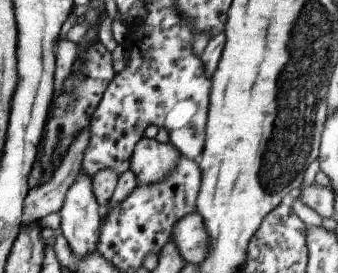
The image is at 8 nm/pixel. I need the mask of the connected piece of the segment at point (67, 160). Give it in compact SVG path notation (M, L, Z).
M88 126L78 133L71 146L63 155L62 162L49 176L47 181L39 183L27 191L23 199L20 227L31 221L39 221L51 212L58 212L69 187L80 175L83 149L87 146Z

